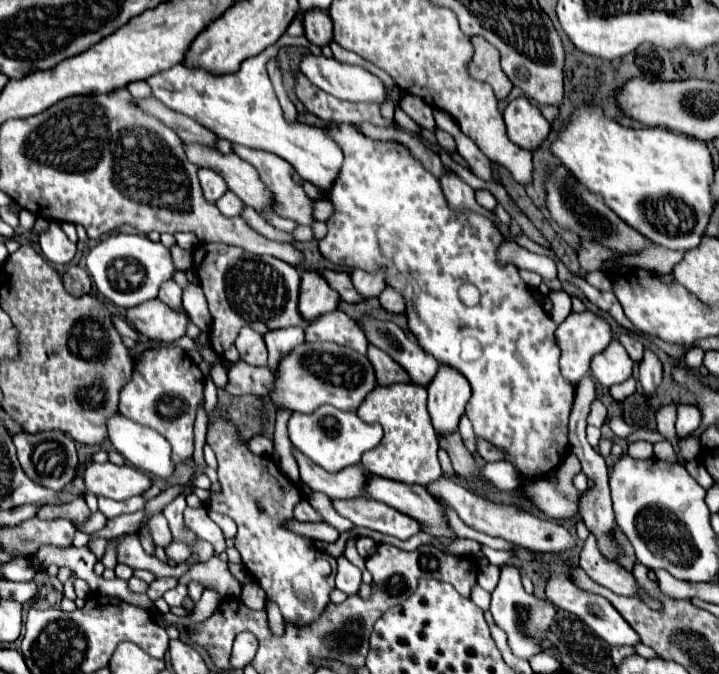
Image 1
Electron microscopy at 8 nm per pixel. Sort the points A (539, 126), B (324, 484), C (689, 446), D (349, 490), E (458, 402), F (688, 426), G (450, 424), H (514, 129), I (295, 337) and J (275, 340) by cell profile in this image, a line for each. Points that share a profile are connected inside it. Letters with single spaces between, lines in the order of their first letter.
A H
B D
C
E G
F
I J

